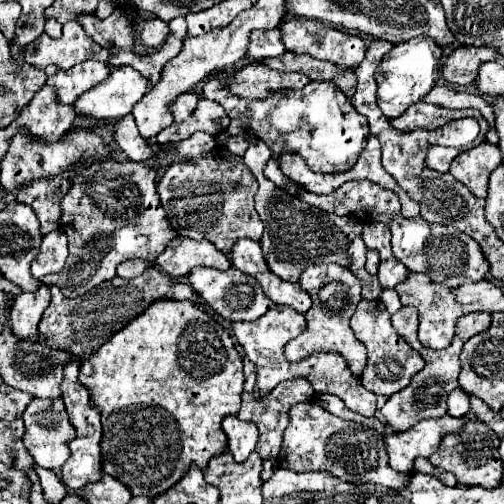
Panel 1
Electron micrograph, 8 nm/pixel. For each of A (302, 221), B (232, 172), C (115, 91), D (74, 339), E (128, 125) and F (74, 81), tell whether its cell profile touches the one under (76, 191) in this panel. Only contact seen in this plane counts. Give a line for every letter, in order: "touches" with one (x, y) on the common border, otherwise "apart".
A: apart
B: touches (164, 210)
C: apart
D: touches (83, 294)
E: touches (137, 161)
F: apart

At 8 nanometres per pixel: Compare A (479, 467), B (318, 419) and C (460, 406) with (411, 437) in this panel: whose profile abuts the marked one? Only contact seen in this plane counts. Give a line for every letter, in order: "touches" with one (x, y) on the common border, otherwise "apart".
A: touches (464, 425)
B: touches (388, 459)
C: touches (457, 416)

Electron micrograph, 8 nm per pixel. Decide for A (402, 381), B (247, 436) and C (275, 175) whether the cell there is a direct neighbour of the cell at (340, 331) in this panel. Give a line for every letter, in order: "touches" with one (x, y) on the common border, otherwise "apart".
A: touches (358, 338)
B: apart
C: apart

